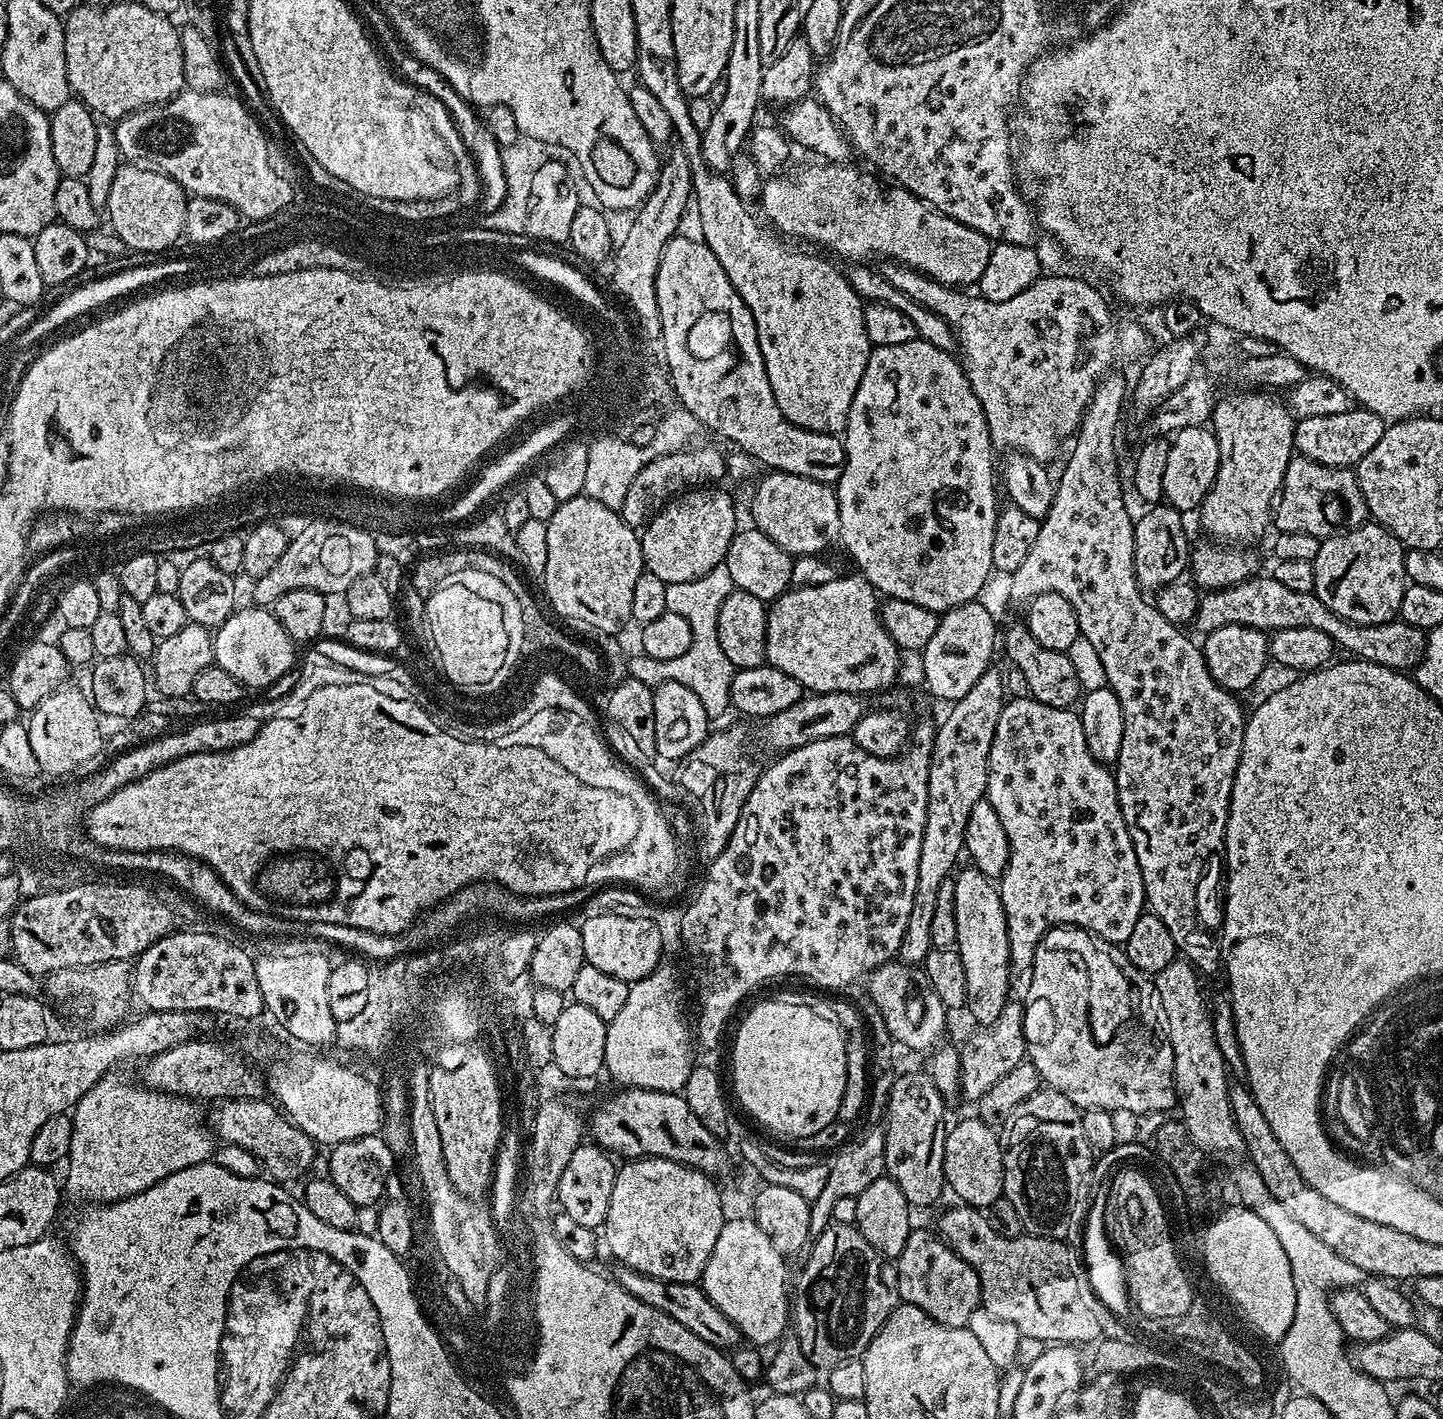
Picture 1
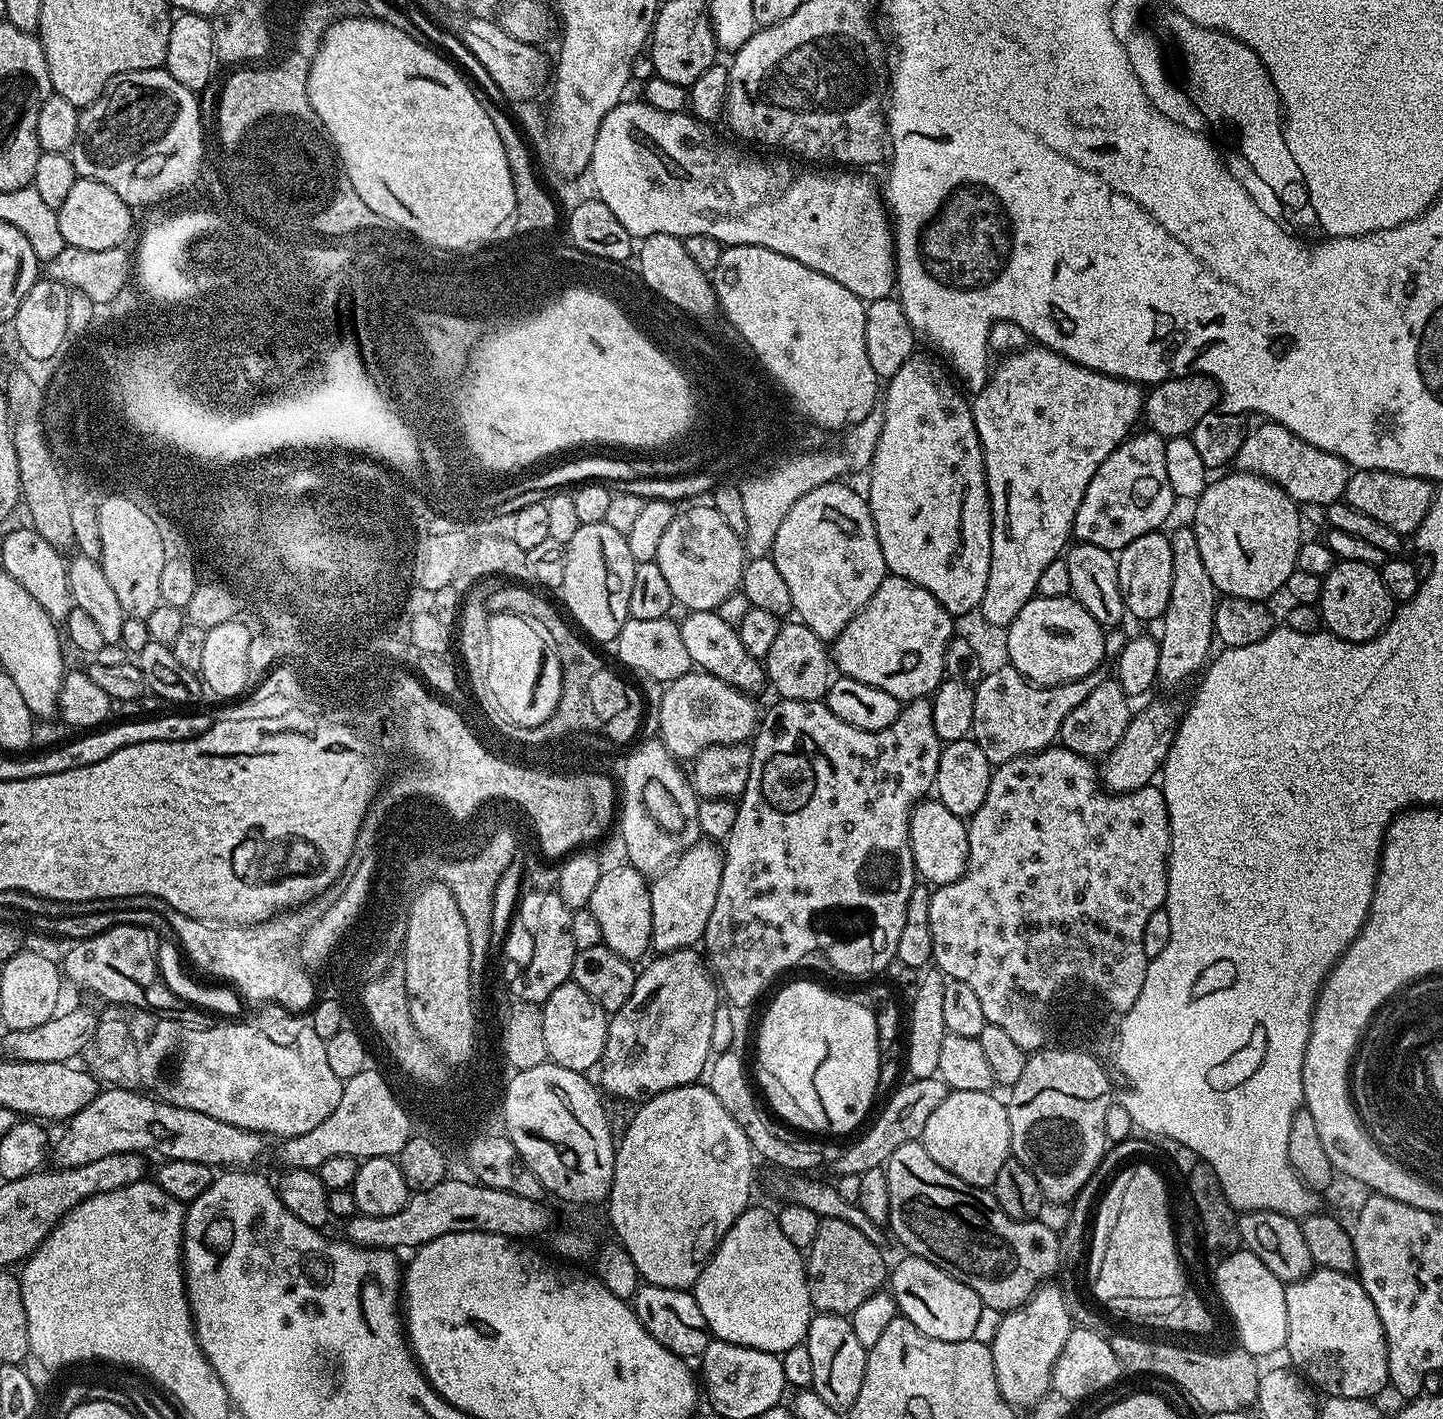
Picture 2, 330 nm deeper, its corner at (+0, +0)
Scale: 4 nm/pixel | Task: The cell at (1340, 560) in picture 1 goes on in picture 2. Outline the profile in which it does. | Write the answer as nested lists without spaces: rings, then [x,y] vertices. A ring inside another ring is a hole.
[[[1342,560],[1332,567],[1323,581],[1318,611],[1324,619],[1323,627],[1333,636],[1359,642],[1370,640],[1383,630],[1394,611],[1394,601],[1373,565]]]

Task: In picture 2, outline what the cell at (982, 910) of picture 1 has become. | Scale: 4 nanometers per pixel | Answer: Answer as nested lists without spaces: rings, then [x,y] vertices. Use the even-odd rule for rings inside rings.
[[[925,798],[912,809],[912,817],[908,823],[912,857],[916,863],[916,875],[921,881],[932,886],[958,882],[968,868],[970,842],[968,826],[961,817],[950,814],[946,806],[935,798]]]

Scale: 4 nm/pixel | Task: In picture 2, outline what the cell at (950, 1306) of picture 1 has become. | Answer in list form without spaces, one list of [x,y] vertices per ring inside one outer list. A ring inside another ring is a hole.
[[[904,1254],[904,1257],[890,1268],[890,1291],[899,1315],[905,1316],[922,1334],[930,1338],[938,1338],[942,1342],[962,1342],[973,1339],[974,1328],[981,1317],[984,1303],[958,1278],[946,1274],[934,1262],[926,1262],[926,1258]]]

